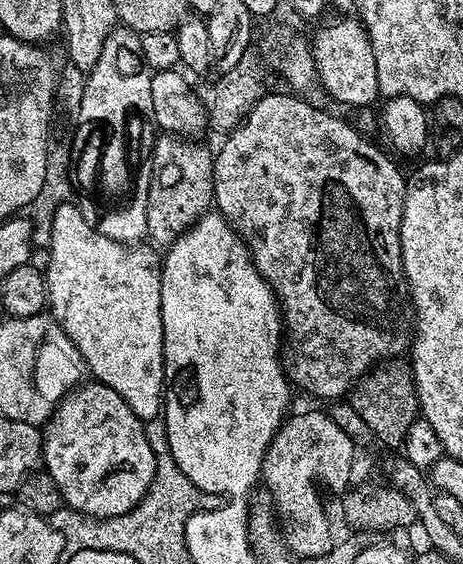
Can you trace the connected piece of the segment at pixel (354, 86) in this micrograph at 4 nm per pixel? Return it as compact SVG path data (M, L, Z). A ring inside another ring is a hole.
M356 19L341 20L321 29L311 40L320 85L334 98L354 108L371 106L380 97L376 54L362 23Z

